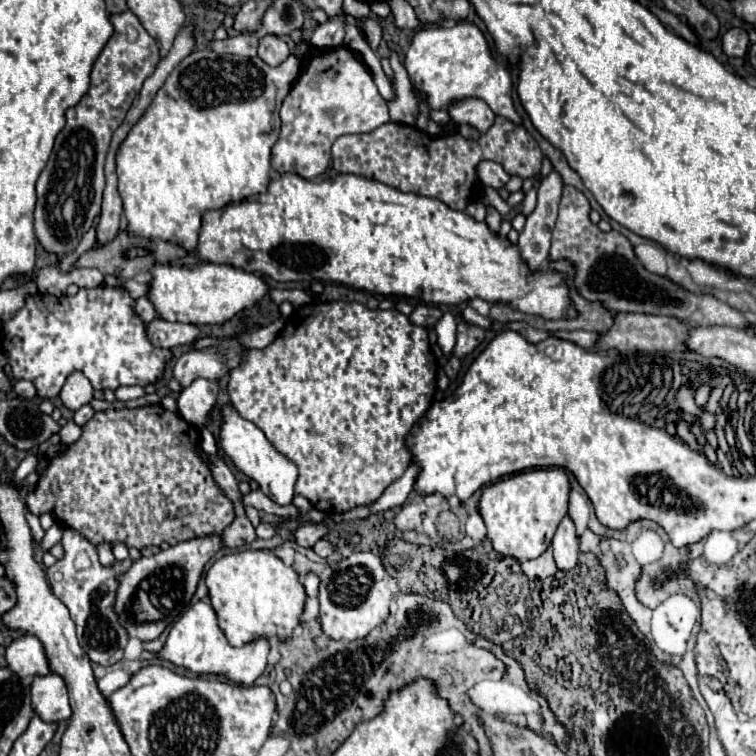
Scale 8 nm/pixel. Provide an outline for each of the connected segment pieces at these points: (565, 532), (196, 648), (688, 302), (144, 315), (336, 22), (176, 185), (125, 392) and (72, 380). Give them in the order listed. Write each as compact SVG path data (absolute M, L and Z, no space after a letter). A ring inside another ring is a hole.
M565 516L553 536L551 542L555 562L559 570L571 570L577 564L577 554L579 554L579 536L575 532L575 524L569 516Z
M195 602L171 628L167 642L161 650L161 658L173 662L175 666L189 668L197 674L225 674L229 680L237 684L251 686L267 668L267 656L269 656L269 640L257 638L253 642L247 642L241 648L235 648L227 642L223 630L217 624L215 610L207 602Z
M565 186L561 204L559 204L559 218L553 228L553 242L549 250L549 262L569 260L575 268L573 286L575 290L589 302L603 304L605 310L611 312L639 312L639 314L659 314L671 316L687 324L689 328L695 326L735 326L747 328L749 322L731 306L717 300L711 294L693 294L673 282L667 276L659 276L649 272L639 258L635 256L633 244L621 232L601 232L589 220L589 200L581 190L575 186Z
M143 296L143 298L137 300L137 314L141 314L141 320L147 322L147 324L157 318L157 310L155 310L153 302L147 296Z
M337 14L329 18L325 24L319 24L311 36L311 46L321 50L331 50L343 44L345 38L345 26L347 26L347 14Z
M211 48L205 50L195 50L191 52L185 60L181 60L175 70L169 74L167 82L161 86L161 90L155 94L153 102L149 104L149 108L143 112L143 116L139 118L139 122L129 130L127 138L119 144L115 162L117 162L117 176L119 176L119 194L123 200L123 210L127 216L127 230L135 236L143 236L143 238L161 238L165 242L175 242L179 246L183 246L185 250L193 250L199 238L199 226L201 226L201 216L205 210L213 210L213 208L223 208L227 204L237 204L241 200L245 200L247 196L253 194L261 194L267 190L269 184L269 168L271 168L271 148L277 140L277 130L273 128L271 120L273 120L273 112L279 108L281 98L291 90L291 84L295 82L297 74L299 74L301 62L297 62L297 56L289 56L285 60L285 64L271 68L267 66L261 58L241 58L241 56L233 56L233 54L215 54Z
M138 385L121 386L115 391L115 395L119 401L129 401L145 395L144 388Z
M71 374L59 394L65 408L79 410L81 406L89 404L93 400L93 386L83 374Z

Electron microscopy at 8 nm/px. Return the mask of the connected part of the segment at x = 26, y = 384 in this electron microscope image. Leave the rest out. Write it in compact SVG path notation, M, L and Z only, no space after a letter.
M17 380L13 389L19 397L24 399L31 399L37 395L33 382L29 382L29 380Z

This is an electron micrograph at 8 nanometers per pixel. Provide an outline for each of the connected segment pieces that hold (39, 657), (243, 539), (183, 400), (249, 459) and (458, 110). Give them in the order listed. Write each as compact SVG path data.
M25 634L15 638L5 652L7 666L21 678L49 674L49 660L39 638Z
M243 506L237 508L237 518L231 522L231 526L225 528L223 534L225 534L225 546L229 546L229 548L241 548L241 546L247 546L253 540L257 540L255 526L247 520Z
M197 378L179 394L177 410L189 424L205 428L217 404L217 396L219 396L219 384L215 380Z
M231 406L223 410L223 426L221 426L221 442L219 446L223 452L233 460L233 464L249 478L253 478L259 488L269 496L273 502L285 506L291 504L295 496L295 482L297 482L297 466L281 452L273 448L273 444L265 438L265 434L249 420L241 418Z
M479 98L455 100L453 104L449 104L447 112L455 124L469 124L475 126L479 132L485 132L495 120L495 114Z

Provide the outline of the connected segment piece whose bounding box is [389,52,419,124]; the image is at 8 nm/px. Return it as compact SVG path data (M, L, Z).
M391 52L389 56L391 68L395 72L395 92L397 98L389 102L389 114L393 122L405 122L405 124L415 124L419 112L417 112L417 100L411 92L411 82L405 66L401 64L397 52Z

